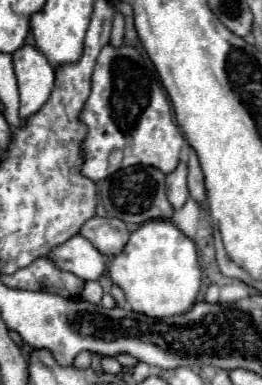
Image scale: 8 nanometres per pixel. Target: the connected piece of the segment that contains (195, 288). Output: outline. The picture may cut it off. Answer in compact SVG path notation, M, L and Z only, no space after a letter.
M147 221L131 233L121 255L109 265L109 275L125 293L129 307L155 319L167 319L193 307L201 287L201 267L195 243L171 221Z

